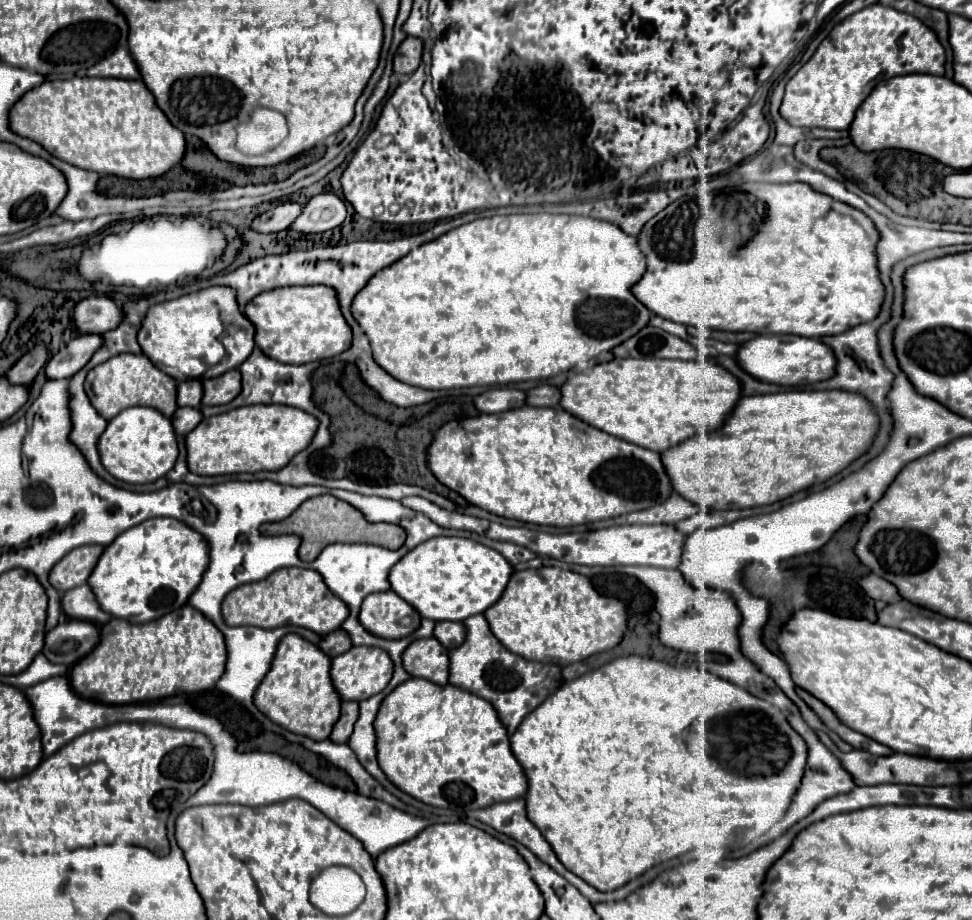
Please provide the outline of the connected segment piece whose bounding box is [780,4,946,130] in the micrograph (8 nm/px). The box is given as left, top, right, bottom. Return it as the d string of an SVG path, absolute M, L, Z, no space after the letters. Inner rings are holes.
M882 4L868 6L834 26L834 30L822 40L814 56L798 70L798 74L786 84L786 94L780 106L780 114L788 124L796 124L800 128L828 128L828 130L848 130L858 106L872 92L872 88L900 74L944 74L944 48L938 42L936 34L926 28L914 16L892 10Z

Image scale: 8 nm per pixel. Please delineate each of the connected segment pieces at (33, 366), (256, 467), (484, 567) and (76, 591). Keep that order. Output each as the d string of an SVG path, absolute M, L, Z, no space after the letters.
M38 344L34 350L30 350L28 354L24 354L8 372L6 372L6 380L10 384L20 384L20 386L28 386L34 376L42 370L42 366L46 364L46 346Z
M258 404L242 406L218 416L204 418L190 434L186 434L186 462L188 470L200 476L280 470L294 454L304 450L314 432L316 418L292 406Z
M432 538L410 550L388 574L390 588L402 596L422 618L440 622L462 622L468 616L482 614L504 592L512 566L496 550L470 538Z
M86 584L64 592L62 600L60 600L60 606L68 616L78 618L78 620L90 620L90 622L106 624L112 618L110 614L100 612L100 606L98 606L96 598L94 598L90 586L86 586Z

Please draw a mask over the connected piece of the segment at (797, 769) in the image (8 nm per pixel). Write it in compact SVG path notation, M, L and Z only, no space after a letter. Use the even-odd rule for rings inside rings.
M640 656L616 658L614 662L610 662L610 664L602 666L602 668L598 668L598 670L586 672L584 676L580 676L580 678L576 678L576 680L564 682L552 696L548 696L548 700L544 700L544 704L540 704L540 708L532 710L532 712L520 722L520 728L510 736L510 748L512 748L512 754L516 756L516 760L520 762L522 770L524 770L524 774L526 774L526 778L528 778L528 792L526 792L526 816L528 816L528 820L542 832L542 836L546 838L546 842L552 846L552 850L556 852L556 856L560 858L560 862L562 862L570 872L574 872L574 874L580 876L584 882L588 882L590 886L594 886L596 890L602 890L602 892L616 890L616 888L624 886L626 882L630 882L632 878L636 878L636 876L640 876L642 872L646 872L648 868L652 868L652 866L656 866L656 864L660 864L660 862L666 862L666 860L670 860L670 858L676 858L676 856L680 856L680 854L684 854L684 852L690 852L690 850L698 848L702 840L706 840L708 836L712 836L712 834L718 832L720 824L728 824L728 828L730 828L730 840L728 840L728 842L730 842L732 846L744 846L744 844L752 842L754 838L762 836L764 832L768 832L770 826L774 826L774 824L786 814L786 808L790 806L790 800L792 800L796 788L800 786L800 780L802 780L802 774L804 774L804 764L806 764L806 752L808 752L804 740L792 730L792 726L786 722L786 718L780 714L780 710L778 710L776 706L772 706L770 702L760 700L760 698L756 698L756 696L750 696L750 692L744 692L744 690L742 690L740 686L736 686L736 684L730 684L730 682L726 682L726 680L718 680L718 678L712 676L712 674L704 674L704 670L700 670L700 668L674 668L674 666L666 664L666 662L658 662L658 660L650 660L650 658L640 658Z

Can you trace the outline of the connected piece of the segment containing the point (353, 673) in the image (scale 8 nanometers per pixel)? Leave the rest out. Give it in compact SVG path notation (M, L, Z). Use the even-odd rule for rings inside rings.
M352 646L348 652L344 652L342 656L336 656L332 660L330 678L332 678L332 684L336 686L336 692L340 694L340 700L362 702L386 688L386 684L392 678L392 660L380 648Z

